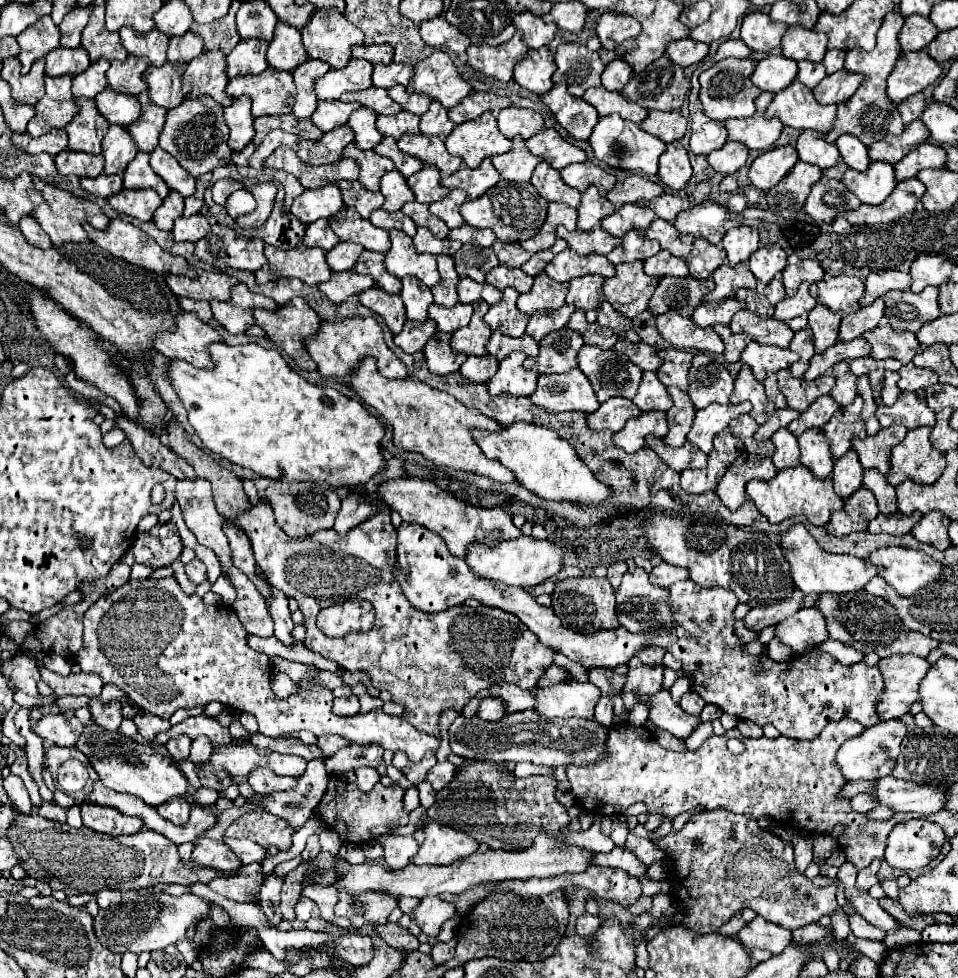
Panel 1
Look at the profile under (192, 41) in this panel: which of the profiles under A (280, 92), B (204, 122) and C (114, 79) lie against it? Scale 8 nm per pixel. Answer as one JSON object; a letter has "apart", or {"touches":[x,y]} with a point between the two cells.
{"A":"apart","B":"apart","C":"apart"}

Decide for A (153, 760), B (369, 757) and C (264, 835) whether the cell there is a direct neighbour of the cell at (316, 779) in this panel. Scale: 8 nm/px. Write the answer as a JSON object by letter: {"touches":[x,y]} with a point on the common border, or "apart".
{"A":"apart","B":{"touches":[325,768]},"C":{"touches":[279,817]}}

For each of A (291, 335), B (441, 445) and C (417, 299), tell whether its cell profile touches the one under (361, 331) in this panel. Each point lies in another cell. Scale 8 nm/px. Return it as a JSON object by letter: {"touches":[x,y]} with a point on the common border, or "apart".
{"A":{"touches":[307,348]},"B":{"touches":[377,370]},"C":"apart"}

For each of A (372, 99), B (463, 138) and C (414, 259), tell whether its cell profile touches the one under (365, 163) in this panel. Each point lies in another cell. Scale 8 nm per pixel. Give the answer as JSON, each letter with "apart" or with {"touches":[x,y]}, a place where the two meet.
{"A":"apart","B":"apart","C":"apart"}

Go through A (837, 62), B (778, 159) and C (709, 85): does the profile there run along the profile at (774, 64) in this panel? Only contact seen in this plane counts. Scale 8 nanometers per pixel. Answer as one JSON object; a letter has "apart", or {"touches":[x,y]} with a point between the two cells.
{"A":"apart","B":"apart","C":{"touches":[751,80]}}

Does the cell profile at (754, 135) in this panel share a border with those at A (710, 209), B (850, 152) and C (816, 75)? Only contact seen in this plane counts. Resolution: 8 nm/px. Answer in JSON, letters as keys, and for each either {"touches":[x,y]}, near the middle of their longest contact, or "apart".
{"A":"apart","B":"apart","C":"apart"}

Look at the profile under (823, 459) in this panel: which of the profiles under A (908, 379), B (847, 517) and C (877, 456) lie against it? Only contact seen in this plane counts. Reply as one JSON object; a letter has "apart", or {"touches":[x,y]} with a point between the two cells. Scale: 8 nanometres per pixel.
{"A":"apart","B":"apart","C":"apart"}

